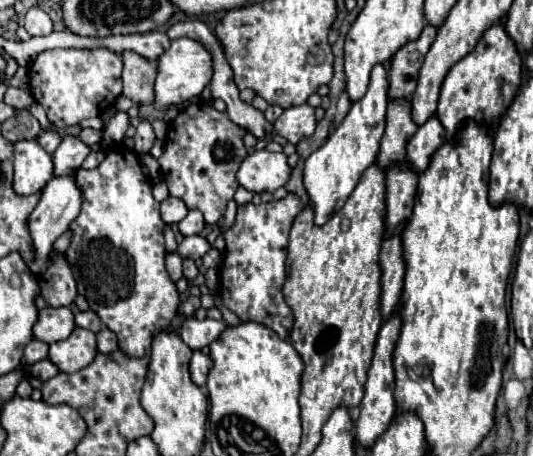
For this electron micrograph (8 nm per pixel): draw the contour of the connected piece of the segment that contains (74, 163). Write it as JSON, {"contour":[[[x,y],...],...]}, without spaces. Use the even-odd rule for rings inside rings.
{"contour":[[[66,136],[56,148],[56,152],[52,154],[54,176],[74,174],[82,166],[88,154],[90,154],[90,148],[84,142],[80,142],[76,136]]]}

